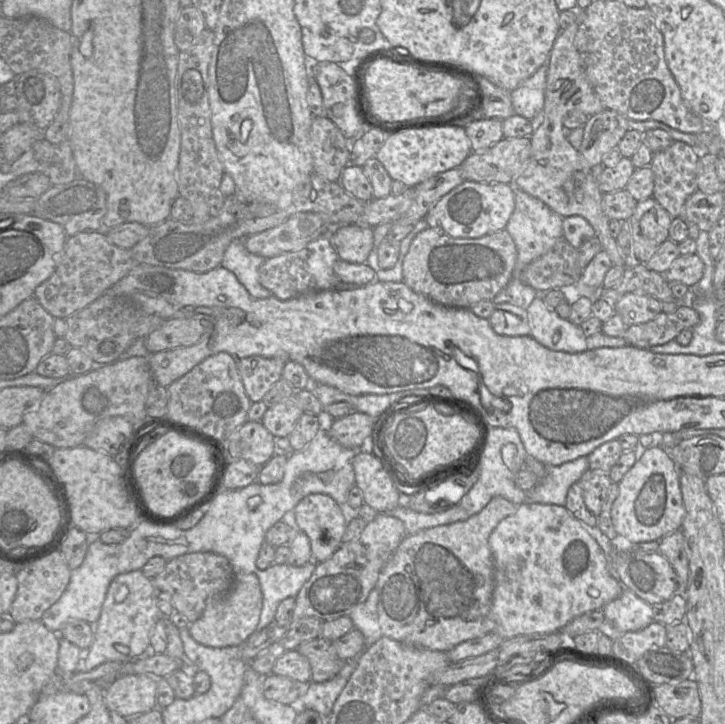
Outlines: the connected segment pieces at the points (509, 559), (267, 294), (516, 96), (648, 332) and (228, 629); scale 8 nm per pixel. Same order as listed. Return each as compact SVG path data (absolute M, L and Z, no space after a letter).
M524 502L518 506L517 511L513 515L504 518L498 523L490 534L488 543L492 553L494 568L494 588L490 607L491 620L493 622L492 632L497 633L504 639L510 639L518 635L551 633L560 630L575 617L592 610L602 609L607 603L619 597L624 589L610 569L609 561L598 543L588 533L584 525L565 506Z
M235 239L229 244L224 252L221 266L233 272L252 297L270 298L273 294L259 281L259 268L266 259L248 252L244 240Z
M545 63L511 92L512 106L516 115L529 120L541 116L545 102L547 71L548 64Z
M682 306L672 314L661 312L646 323L627 327L622 337L630 346L648 349L675 340L683 330L693 329L699 320L693 307Z
M235 572L231 587L207 603L202 615L189 623L189 632L194 640L204 646L223 648L240 645L256 631L262 605L263 596L258 577L250 572Z

